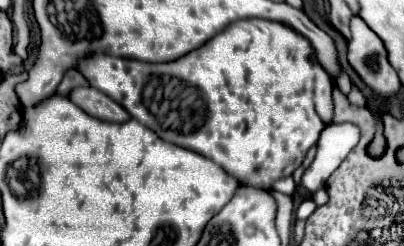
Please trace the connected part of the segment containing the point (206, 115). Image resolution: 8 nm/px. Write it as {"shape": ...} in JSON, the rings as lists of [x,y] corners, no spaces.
{"shape":[[[250,17],[234,21],[200,49],[170,63],[144,63],[106,53],[92,53],[80,59],[76,69],[92,87],[120,103],[160,139],[212,159],[226,173],[232,173],[240,185],[270,191],[274,181],[292,175],[302,165],[308,149],[316,145],[326,127],[314,111],[312,51],[312,43],[292,27],[278,21]]]}

